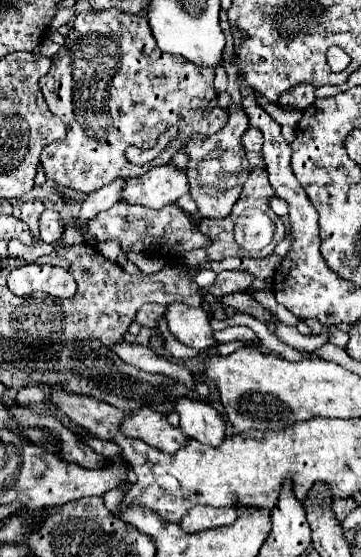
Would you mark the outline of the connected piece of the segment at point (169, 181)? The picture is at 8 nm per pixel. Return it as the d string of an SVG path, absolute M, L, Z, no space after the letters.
M169 163L153 167L149 173L141 177L127 179L121 199L127 203L145 205L149 209L161 209L169 203L175 203L185 193L189 193L185 171Z

